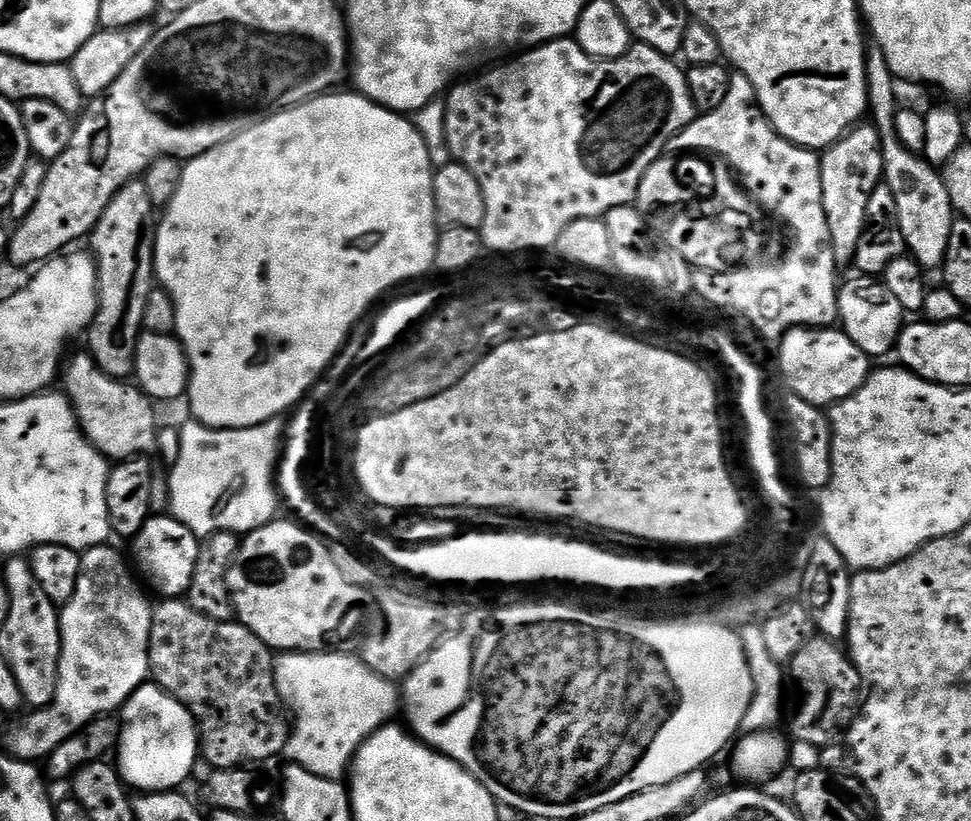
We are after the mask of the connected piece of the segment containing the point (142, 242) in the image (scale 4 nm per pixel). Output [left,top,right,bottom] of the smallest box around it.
[87,182,158,381]

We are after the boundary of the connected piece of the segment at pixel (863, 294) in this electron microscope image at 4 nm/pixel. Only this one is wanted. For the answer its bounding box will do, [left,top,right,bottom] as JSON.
[838,274,906,358]

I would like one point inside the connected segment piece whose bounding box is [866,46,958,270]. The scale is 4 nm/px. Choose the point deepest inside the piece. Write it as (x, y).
(925, 213)

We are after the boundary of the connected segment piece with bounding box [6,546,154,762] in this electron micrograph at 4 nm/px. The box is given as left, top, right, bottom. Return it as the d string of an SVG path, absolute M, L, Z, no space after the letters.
M101 546L98 548L89 548L80 558L80 577L78 578L78 586L74 590L74 598L69 604L63 605L60 614L60 665L58 666L58 687L56 687L56 696L52 699L52 703L46 708L38 708L29 711L29 716L24 716L16 725L13 723L7 729L8 732L8 748L7 755L17 759L29 762L44 762L48 759L52 752L62 746L68 739L81 735L84 729L93 720L100 717L107 717L109 714L115 713L117 710L123 709L124 703L137 692L142 685L146 683L150 676L148 667L148 643L150 642L150 634L152 633L152 617L154 615L153 601L148 601L144 597L144 592L140 589L138 581L132 577L132 572L128 569L128 564L124 561L124 556L118 549L113 546Z

